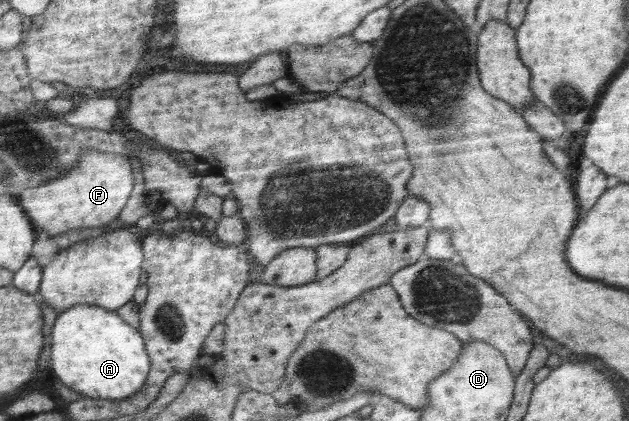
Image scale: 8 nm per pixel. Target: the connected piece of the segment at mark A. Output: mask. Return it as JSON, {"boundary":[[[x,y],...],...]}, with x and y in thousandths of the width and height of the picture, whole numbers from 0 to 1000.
{"boundary":[[[124,724],[94,743],[81,777],[79,824],[81,888],[135,943],[202,948],[237,900],[238,846],[231,808],[183,739]]]}

